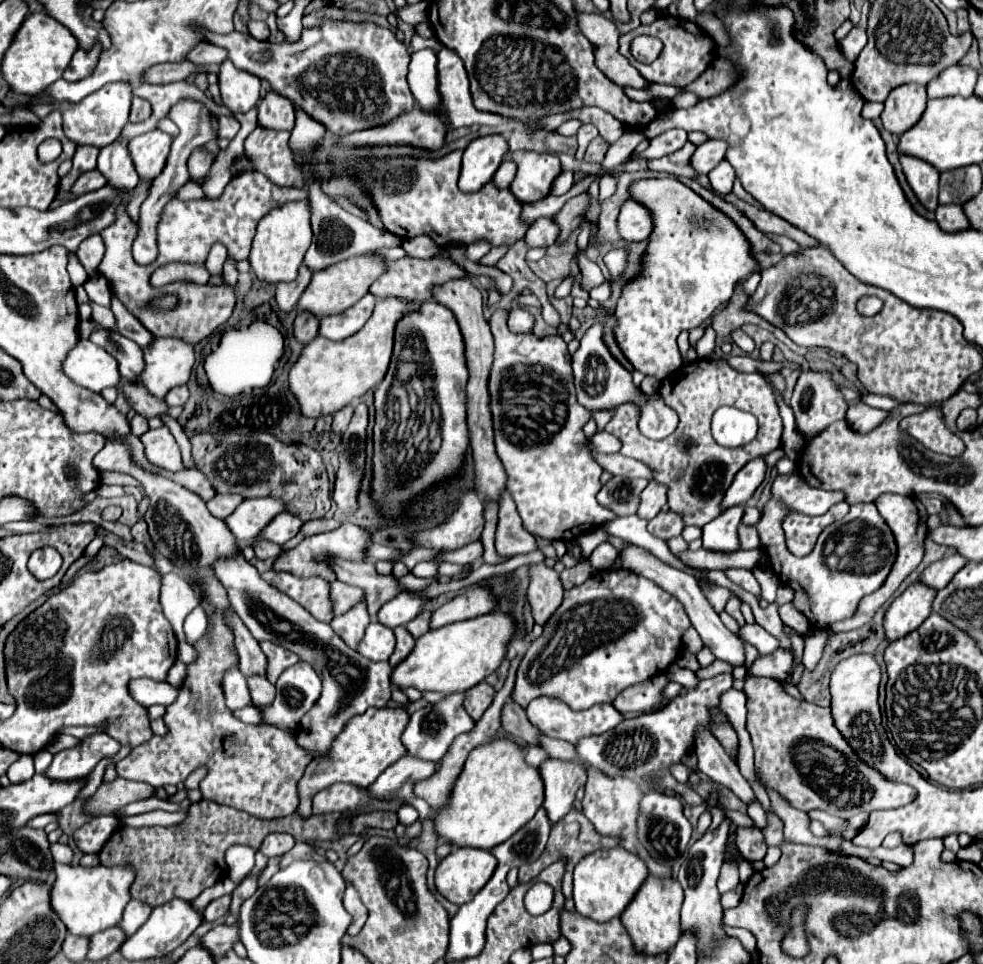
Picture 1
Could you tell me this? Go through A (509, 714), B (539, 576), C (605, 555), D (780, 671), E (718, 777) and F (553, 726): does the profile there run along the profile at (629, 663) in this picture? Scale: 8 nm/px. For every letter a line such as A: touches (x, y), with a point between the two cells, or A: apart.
A: touches (518, 704)
B: touches (556, 609)
C: touches (603, 568)
D: apart
E: apart
F: touches (566, 704)

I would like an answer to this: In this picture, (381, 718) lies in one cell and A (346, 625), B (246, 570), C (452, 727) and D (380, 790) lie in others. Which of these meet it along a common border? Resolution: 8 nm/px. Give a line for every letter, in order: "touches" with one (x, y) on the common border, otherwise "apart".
A: apart
B: touches (344, 727)
C: touches (401, 736)
D: touches (386, 768)

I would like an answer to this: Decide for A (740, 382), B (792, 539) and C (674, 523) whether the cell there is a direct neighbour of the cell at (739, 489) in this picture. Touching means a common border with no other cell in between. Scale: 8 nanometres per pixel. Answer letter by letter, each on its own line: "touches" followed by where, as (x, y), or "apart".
A: touches (734, 477)
B: apart
C: apart

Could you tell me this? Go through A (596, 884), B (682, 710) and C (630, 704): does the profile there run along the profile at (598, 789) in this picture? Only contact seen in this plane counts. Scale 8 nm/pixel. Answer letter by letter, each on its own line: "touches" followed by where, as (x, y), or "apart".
A: touches (629, 850)
B: touches (609, 774)
C: apart

